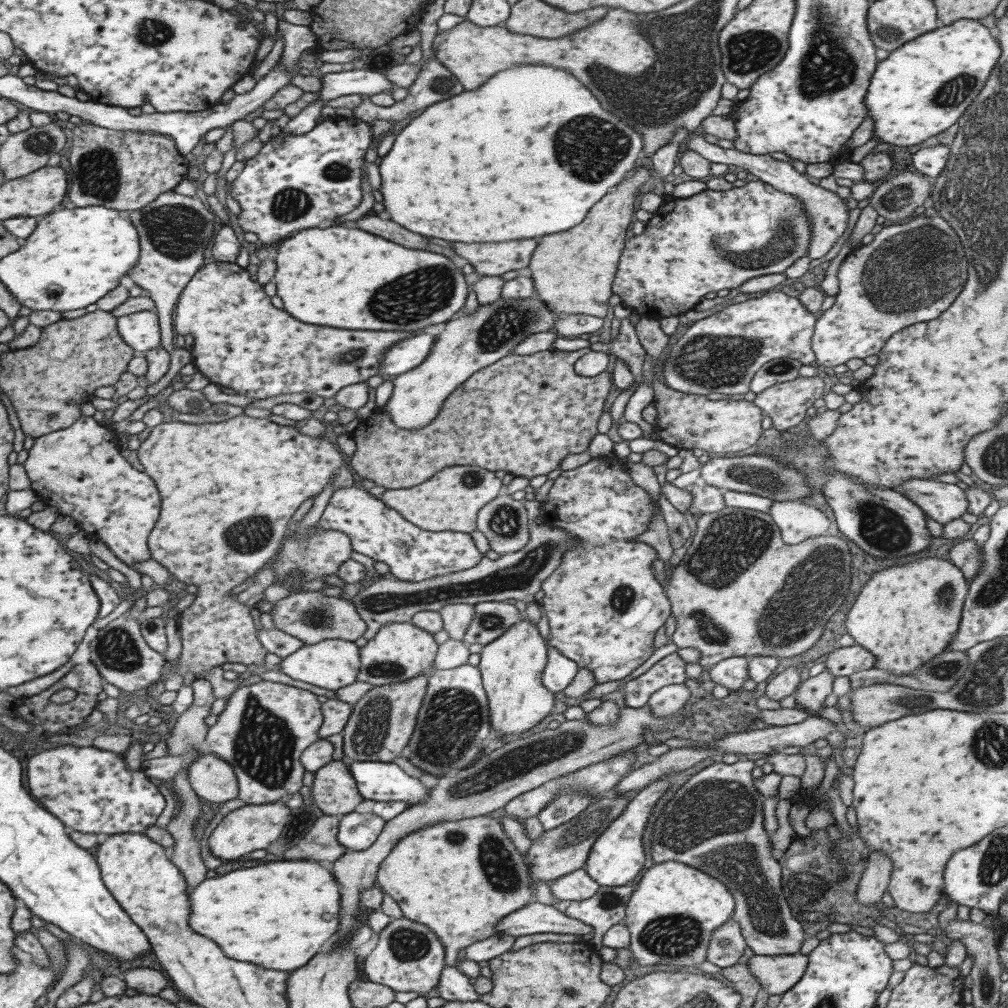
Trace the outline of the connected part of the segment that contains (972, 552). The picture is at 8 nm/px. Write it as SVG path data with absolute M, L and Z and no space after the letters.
M962 538L948 543L948 561L951 562L965 577L967 584L979 572L983 553L981 548L973 543L972 538Z

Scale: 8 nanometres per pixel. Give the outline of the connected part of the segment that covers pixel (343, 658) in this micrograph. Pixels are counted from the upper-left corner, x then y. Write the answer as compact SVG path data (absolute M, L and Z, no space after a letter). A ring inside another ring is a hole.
M341 639L320 640L315 644L303 645L293 654L282 658L279 671L293 680L301 680L325 690L339 690L356 681L359 662L359 649L351 641Z

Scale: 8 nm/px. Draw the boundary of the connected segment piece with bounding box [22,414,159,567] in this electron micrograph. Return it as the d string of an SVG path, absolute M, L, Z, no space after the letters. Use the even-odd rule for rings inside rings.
M79 415L77 420L74 420L68 427L56 430L55 432L48 432L43 436L38 436L33 440L31 448L28 449L28 455L26 460L22 463L22 467L26 472L27 478L30 480L30 489L39 497L39 499L47 506L55 506L58 515L68 516L75 521L80 530L87 533L87 536L91 540L101 540L104 545L110 549L111 553L130 567L130 564L134 562L141 562L151 558L149 548L147 547L147 537L149 536L155 520L157 520L157 514L159 514L159 496L157 496L157 490L155 490L155 484L153 480L149 478L144 472L133 469L123 457L118 453L118 438L116 433L106 425L98 424L91 415Z

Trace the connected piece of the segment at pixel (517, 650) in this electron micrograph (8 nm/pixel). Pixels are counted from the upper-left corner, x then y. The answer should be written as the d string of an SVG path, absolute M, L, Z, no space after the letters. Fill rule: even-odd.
M521 616L519 623L513 623L513 626L509 627L505 633L499 635L480 650L480 659L476 667L480 670L482 687L486 694L488 723L496 734L507 736L507 740L513 740L521 732L537 726L553 708L553 693L542 685L542 672L546 665L546 650L547 643L539 635L537 626L529 623L529 619L525 616Z

